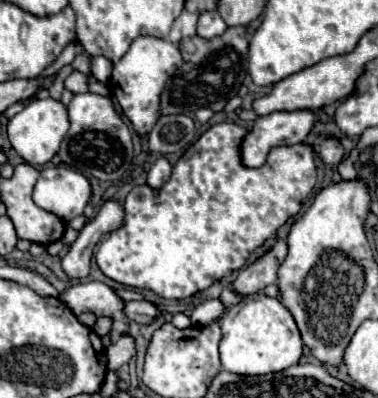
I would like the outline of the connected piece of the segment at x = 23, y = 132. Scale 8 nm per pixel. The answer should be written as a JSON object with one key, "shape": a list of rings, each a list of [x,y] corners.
{"shape":[[[46,97],[46,99],[30,101],[20,113],[16,113],[8,121],[8,139],[10,139],[12,147],[16,149],[16,153],[26,163],[30,163],[30,165],[44,165],[58,153],[60,141],[64,139],[68,127],[70,127],[70,121],[68,121],[66,107],[60,101],[56,101],[52,97]]]}

